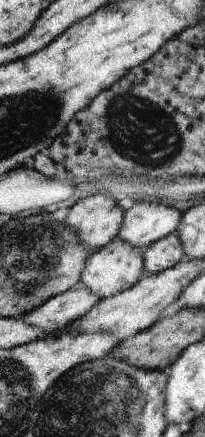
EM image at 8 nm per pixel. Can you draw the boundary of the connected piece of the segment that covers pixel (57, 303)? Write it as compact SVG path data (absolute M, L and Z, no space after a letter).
M84 286L73 287L48 299L43 305L26 313L25 323L43 329L47 335L63 332L70 323L83 317L100 300Z

